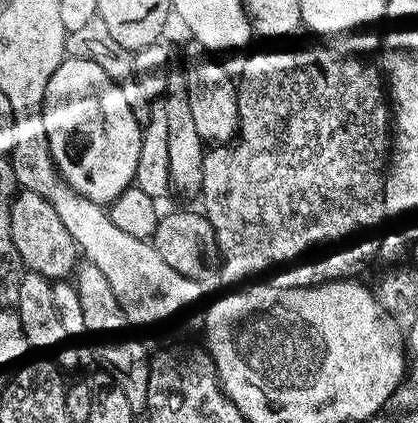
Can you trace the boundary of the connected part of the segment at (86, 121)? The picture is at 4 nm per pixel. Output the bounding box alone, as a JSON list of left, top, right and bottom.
[43,57,143,204]

